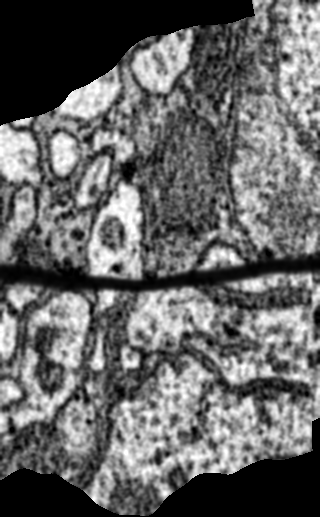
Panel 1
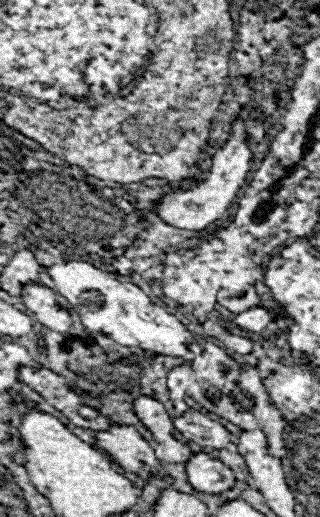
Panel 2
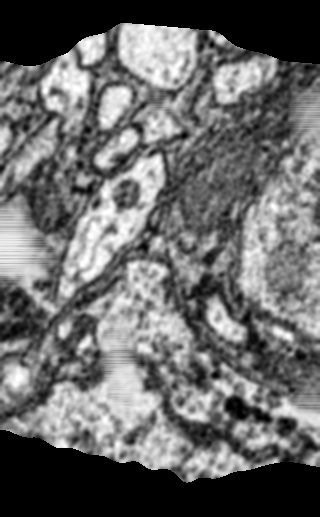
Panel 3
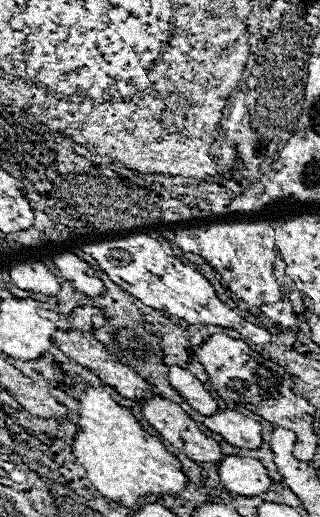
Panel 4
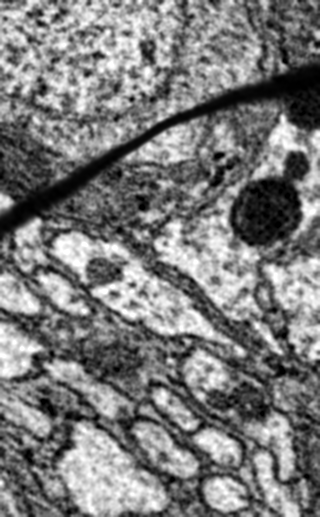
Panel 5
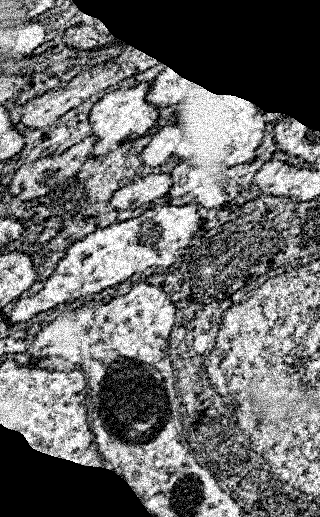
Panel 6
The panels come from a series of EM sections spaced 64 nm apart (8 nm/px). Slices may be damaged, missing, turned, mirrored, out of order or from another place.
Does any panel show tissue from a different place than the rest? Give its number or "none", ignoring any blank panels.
none

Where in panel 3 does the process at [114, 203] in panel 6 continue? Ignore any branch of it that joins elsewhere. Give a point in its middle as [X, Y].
[105, 159]

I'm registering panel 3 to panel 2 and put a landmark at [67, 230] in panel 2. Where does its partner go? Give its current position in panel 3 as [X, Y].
[199, 170]

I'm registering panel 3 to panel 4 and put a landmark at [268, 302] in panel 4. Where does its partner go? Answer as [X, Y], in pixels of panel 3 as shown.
[93, 345]

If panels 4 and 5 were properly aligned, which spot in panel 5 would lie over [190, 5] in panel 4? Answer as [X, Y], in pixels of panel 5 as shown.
[190, 37]

